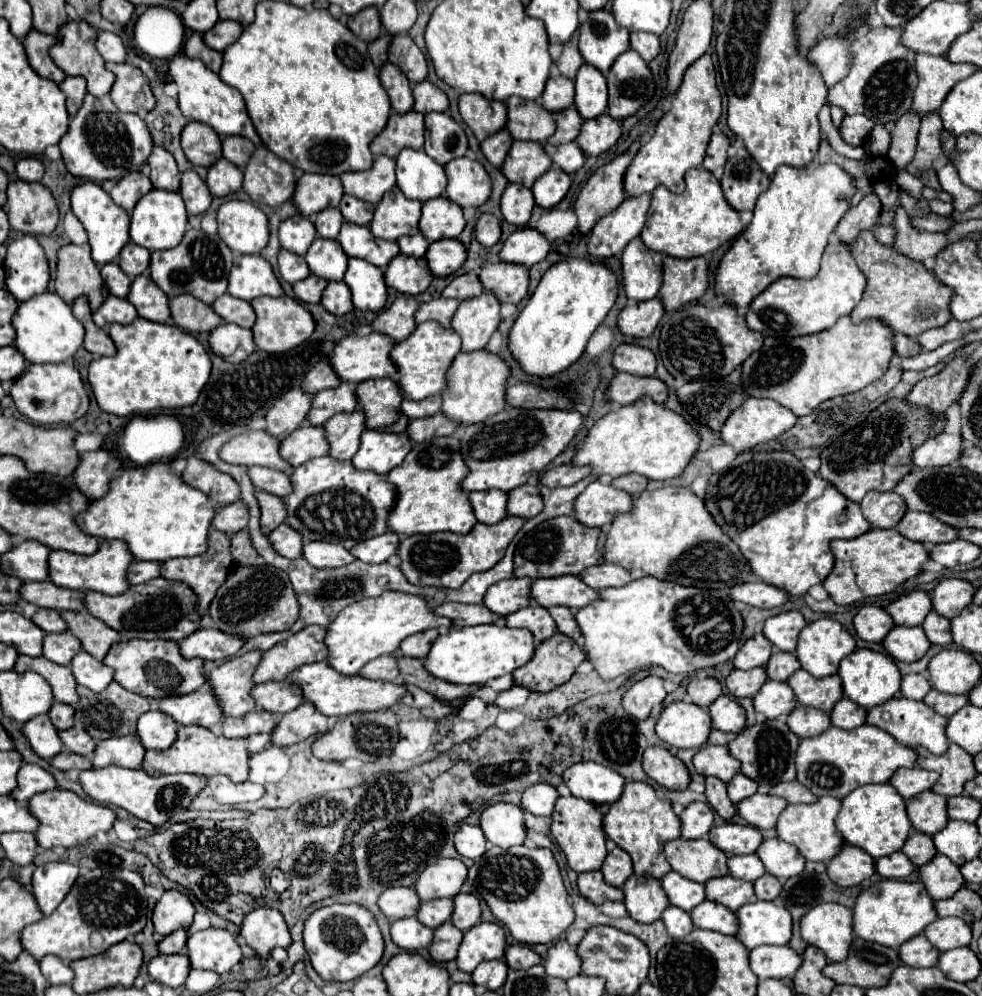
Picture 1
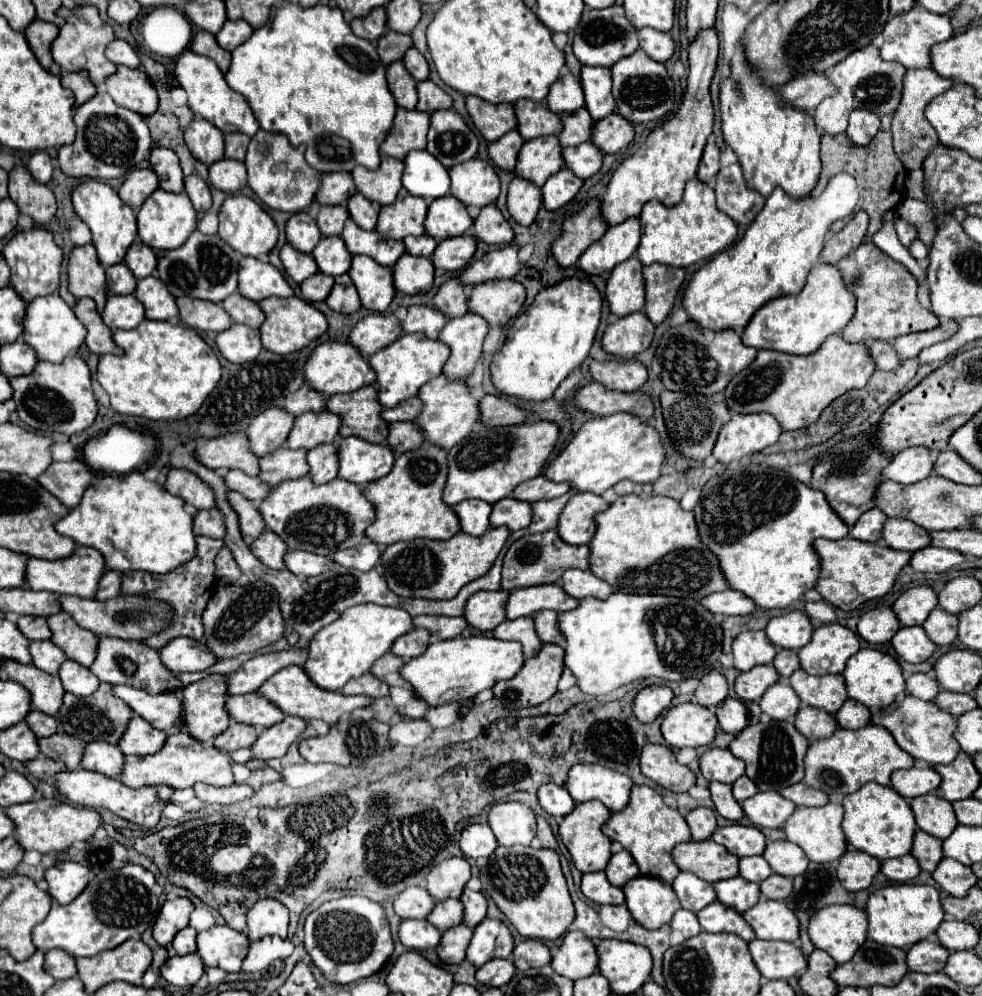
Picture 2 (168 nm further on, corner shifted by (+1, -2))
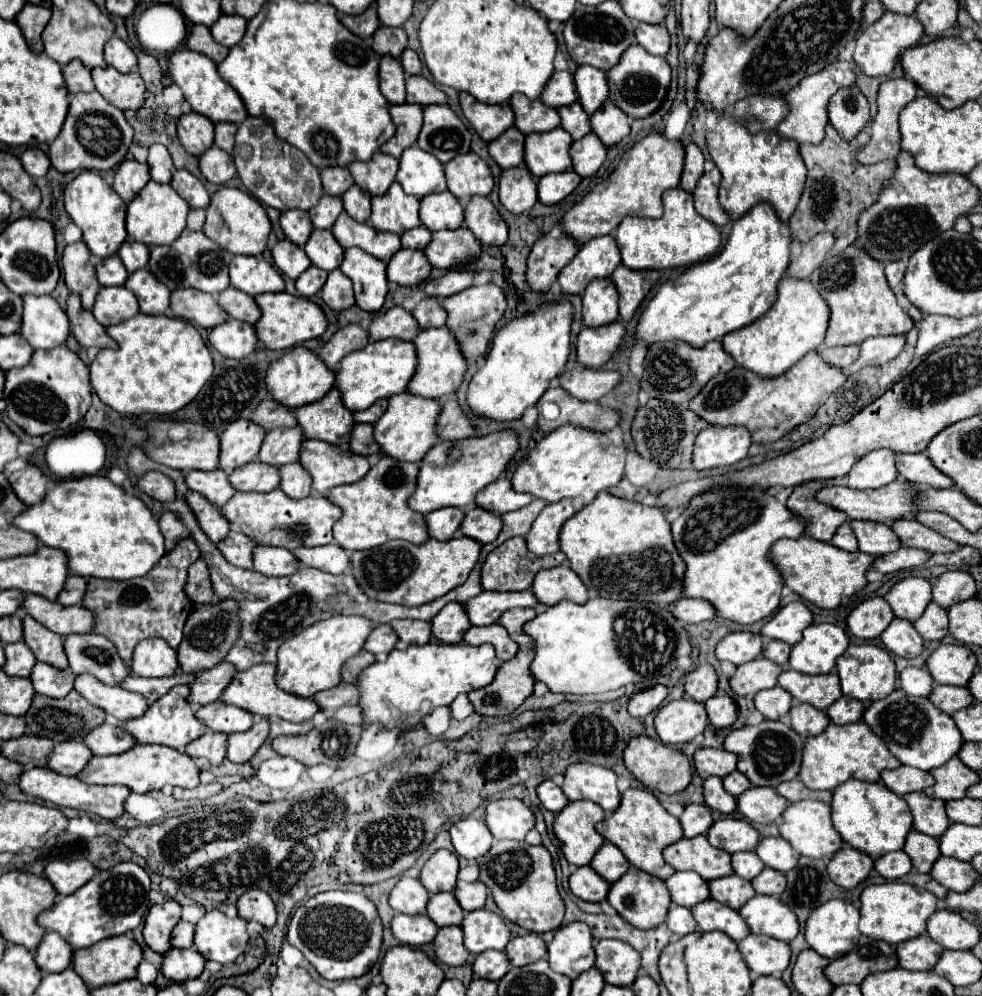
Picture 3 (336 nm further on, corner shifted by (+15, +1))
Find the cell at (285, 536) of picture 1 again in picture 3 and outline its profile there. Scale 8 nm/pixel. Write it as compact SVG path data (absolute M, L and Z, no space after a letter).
M231 531L223 541L217 543L217 547L225 555L225 559L241 569L253 569L255 545L257 543L249 537L245 537L245 533L241 533L241 531Z

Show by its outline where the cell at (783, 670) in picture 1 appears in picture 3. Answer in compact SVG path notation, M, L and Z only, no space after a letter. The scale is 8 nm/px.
M769 641L767 647L763 649L763 657L767 657L769 661L773 661L781 667L787 667L789 653L791 653L791 645L785 645L783 641Z

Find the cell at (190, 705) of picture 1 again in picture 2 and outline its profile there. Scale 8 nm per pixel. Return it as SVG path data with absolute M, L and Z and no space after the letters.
M123 684L113 686L113 690L115 690L115 698L123 700L135 714L147 720L153 728L163 730L165 734L171 734L173 728L179 728L181 704L177 694L173 692L149 694L145 690L129 688Z

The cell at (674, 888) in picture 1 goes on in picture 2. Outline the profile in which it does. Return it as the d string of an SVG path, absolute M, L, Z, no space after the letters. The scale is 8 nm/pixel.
M681 872L675 880L673 880L673 890L679 896L681 908L691 910L691 912L699 912L705 906L709 906L711 902L717 900L713 884L701 880L699 876L691 874L691 872Z

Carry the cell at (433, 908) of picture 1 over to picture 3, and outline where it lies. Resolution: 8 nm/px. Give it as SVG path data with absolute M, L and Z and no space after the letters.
M435 893L429 899L427 905L427 915L431 917L431 921L439 927L447 927L447 925L461 925L465 913L463 909L457 905L457 899L453 897L453 893Z

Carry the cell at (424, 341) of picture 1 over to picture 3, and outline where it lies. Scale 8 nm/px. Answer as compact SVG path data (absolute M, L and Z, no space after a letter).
M383 339L371 341L367 347L349 353L337 371L335 387L341 389L343 405L351 411L369 409L377 399L389 399L395 393L407 391L409 381L417 371L417 349L409 341L401 339Z

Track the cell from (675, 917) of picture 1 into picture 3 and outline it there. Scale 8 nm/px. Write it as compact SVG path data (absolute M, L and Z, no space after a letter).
M671 905L665 923L673 933L677 933L681 937L687 933L693 933L697 929L697 923L693 921L691 911L687 907L679 907L679 905Z

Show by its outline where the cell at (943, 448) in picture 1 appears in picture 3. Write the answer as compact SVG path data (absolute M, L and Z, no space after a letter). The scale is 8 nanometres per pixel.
M877 449L867 453L849 471L847 485L853 489L879 489L893 483L899 477L895 457L897 453L891 449Z

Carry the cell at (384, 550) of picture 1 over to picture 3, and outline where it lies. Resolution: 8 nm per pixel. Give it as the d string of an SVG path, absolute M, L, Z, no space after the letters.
M335 543L323 545L323 547L301 547L301 549L295 551L295 557L303 565L309 565L309 567L333 573L333 575L343 573L351 565L347 551L337 547Z

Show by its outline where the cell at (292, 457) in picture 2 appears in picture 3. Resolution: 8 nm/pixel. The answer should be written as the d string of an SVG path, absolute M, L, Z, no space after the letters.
M251 461L247 465L233 469L229 481L239 491L273 491L279 487L281 475L279 475L279 467L275 465Z

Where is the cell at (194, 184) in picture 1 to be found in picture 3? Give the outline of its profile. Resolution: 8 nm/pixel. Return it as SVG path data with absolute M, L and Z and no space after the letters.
M185 169L175 171L175 175L171 179L171 187L189 203L191 209L209 205L209 195L207 195L203 183Z

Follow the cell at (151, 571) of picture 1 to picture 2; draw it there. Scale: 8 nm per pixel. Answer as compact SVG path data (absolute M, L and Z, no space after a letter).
M105 570L101 580L99 580L99 592L95 594L95 600L117 598L119 596L119 588L121 588L121 574L117 574L113 570Z

